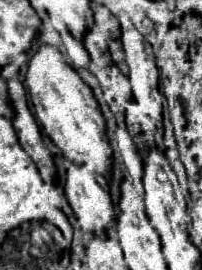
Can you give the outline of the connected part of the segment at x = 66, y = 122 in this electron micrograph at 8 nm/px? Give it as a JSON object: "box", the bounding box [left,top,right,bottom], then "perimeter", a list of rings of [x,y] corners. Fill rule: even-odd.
{"box":[25,43,107,173],"perimeter":[[[41,43],[27,59],[25,87],[31,95],[35,119],[45,135],[65,153],[65,157],[93,173],[105,171],[107,143],[103,139],[103,119],[95,107],[91,89],[53,45]]]}

